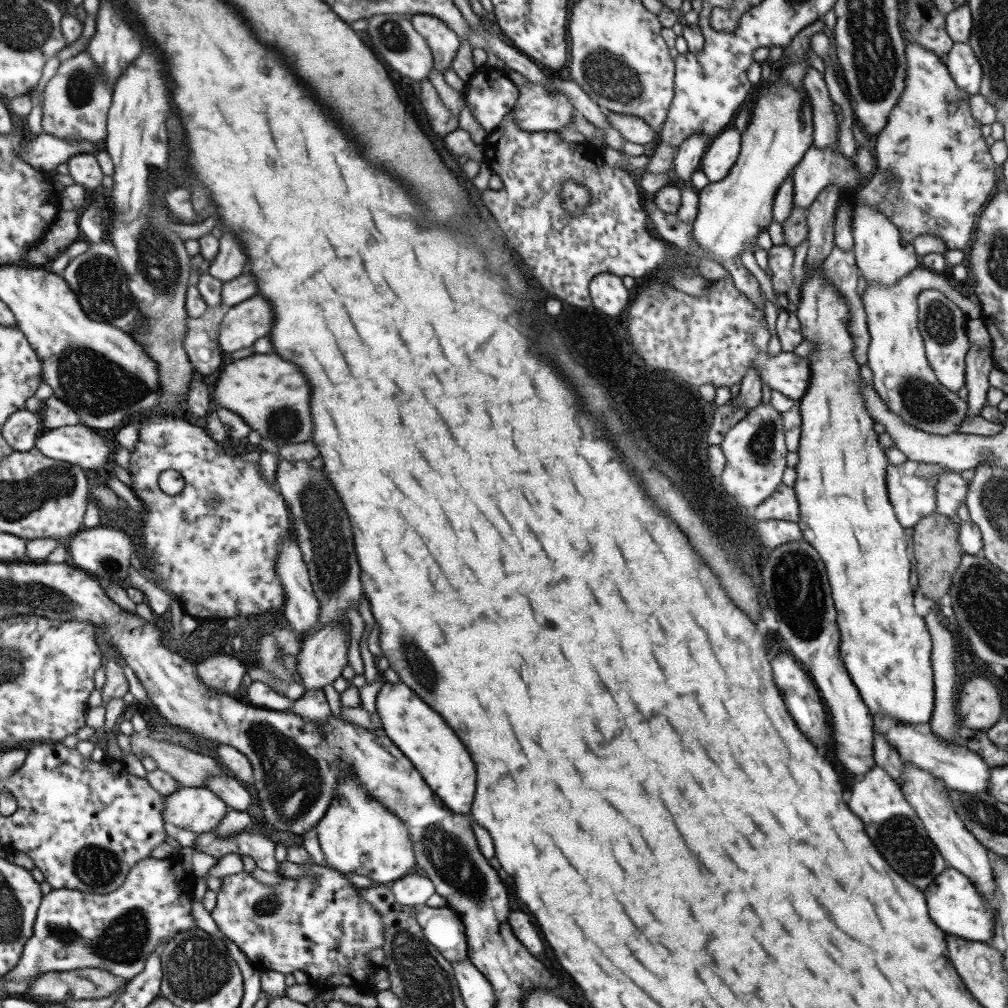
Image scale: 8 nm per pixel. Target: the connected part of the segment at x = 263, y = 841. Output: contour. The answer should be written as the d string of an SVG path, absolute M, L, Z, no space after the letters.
M250 828L242 830L235 836L229 836L227 840L218 840L210 844L193 844L195 850L207 853L218 860L224 854L233 852L239 856L249 856L254 860L257 868L265 872L277 872L278 863L274 859L274 843L263 837L261 832Z

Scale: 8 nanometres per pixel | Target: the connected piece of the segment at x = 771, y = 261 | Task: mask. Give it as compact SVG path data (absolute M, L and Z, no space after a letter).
M772 245L767 251L767 265L771 271L771 284L775 294L785 296L787 289L793 283L791 276L791 262L793 260L793 247Z

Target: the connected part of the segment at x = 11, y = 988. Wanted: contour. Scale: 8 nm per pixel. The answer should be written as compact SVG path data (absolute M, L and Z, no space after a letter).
M175 854L174 856L169 856L163 859L155 859L150 856L146 859L141 859L141 861L135 863L135 865L129 868L123 882L113 892L109 892L107 894L84 893L71 889L51 889L47 894L42 895L41 897L36 916L34 918L31 937L25 941L17 964L3 976L4 984L2 988L4 994L21 995L25 991L25 988L29 988L31 980L35 980L35 976L39 976L39 974L42 974L43 972L67 972L81 968L98 968L128 981L143 970L147 956L151 956L151 954L155 951L155 948L159 947L159 944L163 944L163 942L166 943L171 936L173 936L173 934L177 934L177 932L191 930L191 928L195 927L195 923L193 923L193 918L191 917L191 899L195 880L197 880L195 873L183 869L181 859L179 859L178 854Z

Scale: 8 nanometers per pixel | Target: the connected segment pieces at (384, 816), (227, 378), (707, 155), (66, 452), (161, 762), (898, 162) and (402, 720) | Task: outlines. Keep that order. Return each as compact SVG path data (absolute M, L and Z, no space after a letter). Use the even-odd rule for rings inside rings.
M353 776L335 780L335 796L313 828L324 860L345 876L352 872L363 874L379 884L405 876L416 864L415 854L407 828L394 815L367 796L365 788Z
M253 354L241 360L233 360L219 373L213 392L210 395L211 405L227 408L239 415L247 425L259 434L261 439L269 439L275 446L297 444L311 441L311 414L309 414L309 384L299 368L287 360L281 360L275 354Z
M732 124L715 138L711 138L700 160L699 169L709 183L719 182L727 176L740 152L740 134Z
M81 424L43 429L35 438L34 447L43 456L99 471L109 458L105 440Z
M132 733L130 748L136 757L151 758L157 769L165 771L183 787L203 787L209 775L227 774L213 758L167 741L157 741L147 733Z
M905 41L905 79L904 87L898 102L891 108L889 115L887 116L887 122L885 127L874 137L872 143L872 151L876 162L875 170L871 176L867 179L865 184L856 189L853 200L858 204L865 204L875 208L878 212L881 212L887 219L891 221L899 229L901 238L905 241L911 242L913 238L919 236L919 234L931 234L939 236L945 244L947 249L963 250L970 242L969 236L971 236L971 230L976 224L975 216L978 217L981 213L982 207L988 202L989 194L995 186L995 167L991 155L988 152L987 144L984 142L983 136L981 136L981 125L972 118L969 109L970 95L966 94L962 88L957 87L953 80L950 78L949 72L944 64L943 57L938 57L935 53L928 51L925 47L915 43L913 41ZM891 172L893 181L887 179L887 173Z
M400 681L396 684L382 682L376 694L375 708L382 726L381 733L409 759L435 796L451 812L469 815L475 792L475 766L463 744L441 720L441 716L423 704L423 700L419 700Z

